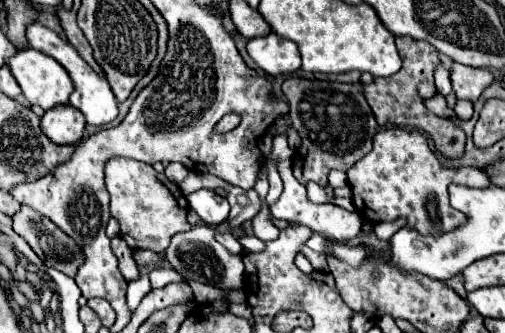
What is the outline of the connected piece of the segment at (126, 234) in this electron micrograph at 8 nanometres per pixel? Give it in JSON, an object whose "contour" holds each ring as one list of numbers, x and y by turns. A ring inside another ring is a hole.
{"contour":[[114,157,106,161,104,175,106,175,106,187,112,197,110,213,120,223,120,237,132,249,150,249,162,253,164,247,168,247,168,239,174,233,188,231,192,227,186,219,188,203,180,187,166,181,164,175,158,175,152,165,136,159]]}

